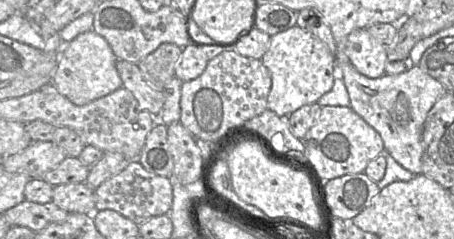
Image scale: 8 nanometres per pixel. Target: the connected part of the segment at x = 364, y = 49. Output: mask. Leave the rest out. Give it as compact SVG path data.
M355 29L348 35L345 54L362 75L379 78L385 74L388 48L379 43L367 29Z

